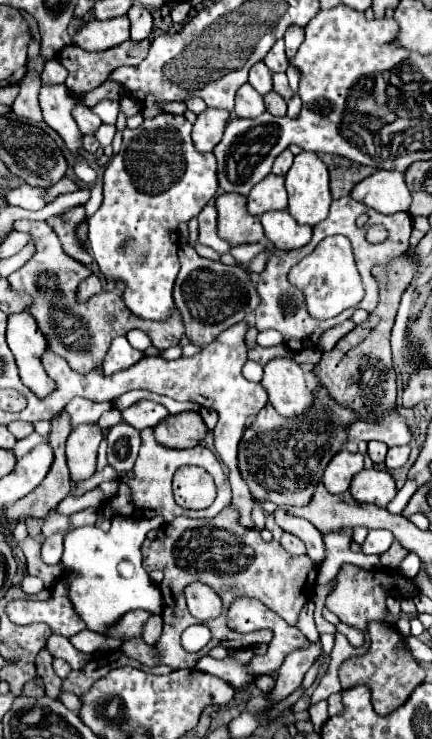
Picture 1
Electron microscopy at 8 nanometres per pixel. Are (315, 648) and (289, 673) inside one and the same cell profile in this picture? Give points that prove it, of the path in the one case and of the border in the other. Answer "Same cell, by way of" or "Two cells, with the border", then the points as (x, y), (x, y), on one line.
Same cell, by way of (292, 665)

